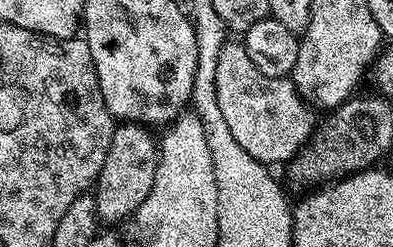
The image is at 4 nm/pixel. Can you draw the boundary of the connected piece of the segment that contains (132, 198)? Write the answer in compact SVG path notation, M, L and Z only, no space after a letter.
M121 122L113 129L111 146L103 162L103 170L97 175L93 200L97 203L97 215L102 221L132 217L143 206L145 196L155 186L159 144L148 127Z

